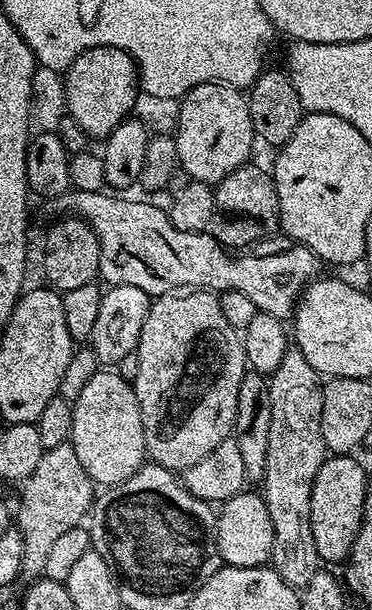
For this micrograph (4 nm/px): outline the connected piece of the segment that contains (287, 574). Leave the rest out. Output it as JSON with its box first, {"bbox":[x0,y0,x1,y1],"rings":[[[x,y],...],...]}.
{"bbox":[262,347,326,591],"rings":[[[295,347],[288,348],[282,363],[278,363],[270,375],[268,390],[270,439],[266,447],[262,496],[266,511],[270,511],[270,523],[274,523],[270,565],[288,585],[299,591],[322,569],[318,547],[314,547],[314,531],[310,527],[310,495],[318,467],[322,467],[326,456],[322,439],[324,390],[320,374],[306,363]]]}

